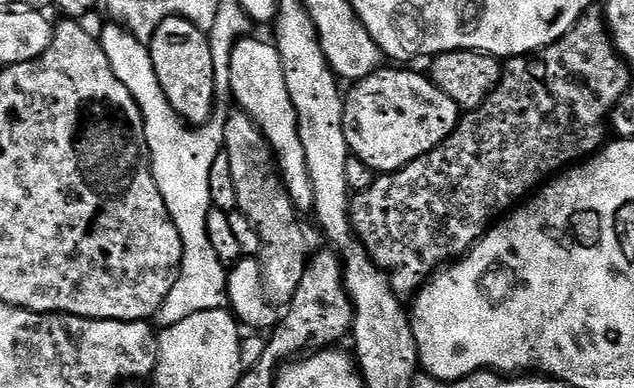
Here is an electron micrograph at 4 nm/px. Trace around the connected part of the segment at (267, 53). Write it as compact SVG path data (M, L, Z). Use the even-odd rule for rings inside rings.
M246 35L231 51L229 64L229 92L237 100L240 112L246 113L261 128L261 134L269 141L277 158L277 168L285 181L287 191L298 214L313 212L313 188L307 175L307 155L303 155L303 139L299 139L297 112L287 95L287 79L283 75L283 63L279 59L276 44L256 41L253 35Z

